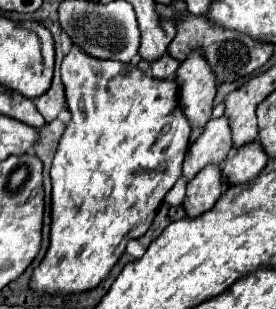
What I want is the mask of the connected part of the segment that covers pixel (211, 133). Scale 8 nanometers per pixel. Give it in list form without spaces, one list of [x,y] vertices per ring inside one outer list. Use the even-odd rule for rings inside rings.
[[[227,116],[209,120],[201,136],[189,146],[183,162],[183,178],[189,182],[201,168],[221,164],[231,150],[231,130]]]

